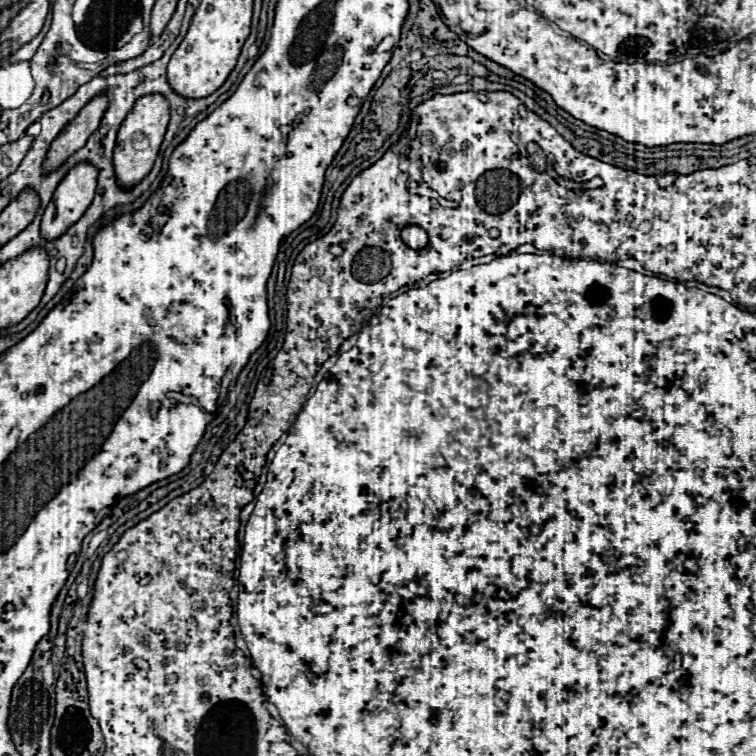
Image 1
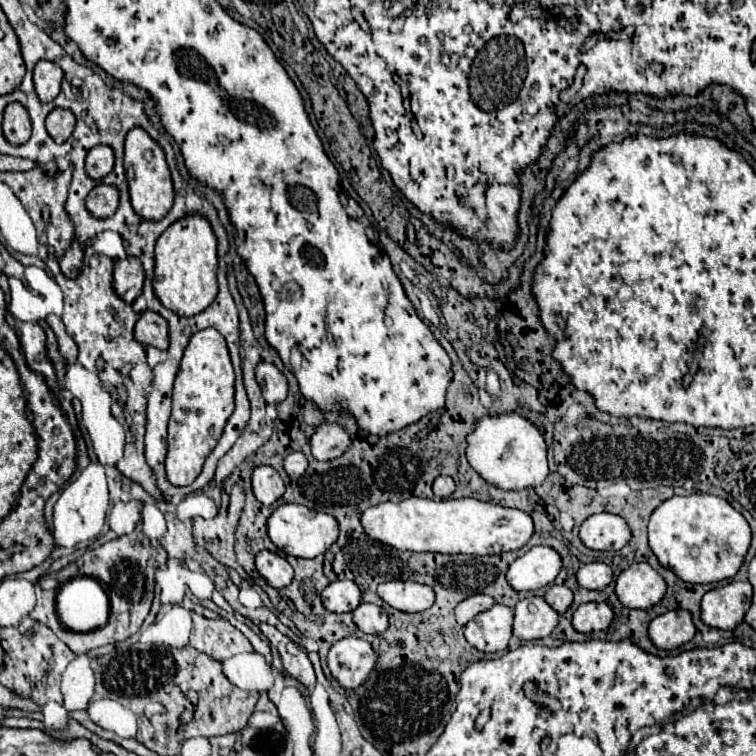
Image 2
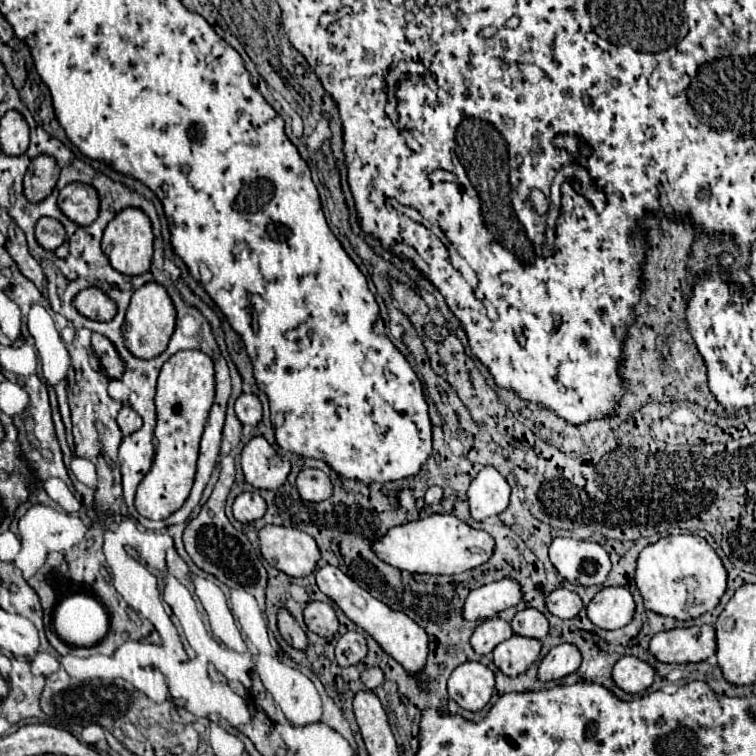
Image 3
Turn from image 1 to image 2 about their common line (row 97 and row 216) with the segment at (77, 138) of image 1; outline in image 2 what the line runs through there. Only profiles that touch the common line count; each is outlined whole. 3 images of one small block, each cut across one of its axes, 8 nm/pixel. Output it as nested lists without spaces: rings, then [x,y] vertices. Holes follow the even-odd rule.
[[[98,184],[92,188],[92,192],[86,198],[86,208],[96,216],[96,218],[108,218],[114,214],[118,208],[118,188],[110,184]]]

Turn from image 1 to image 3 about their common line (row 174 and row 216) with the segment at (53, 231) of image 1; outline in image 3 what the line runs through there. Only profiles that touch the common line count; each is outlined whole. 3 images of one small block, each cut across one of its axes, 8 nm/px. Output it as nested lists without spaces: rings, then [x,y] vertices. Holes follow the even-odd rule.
[[[68,184],[60,190],[58,208],[78,226],[88,226],[98,218],[98,194],[86,184]]]

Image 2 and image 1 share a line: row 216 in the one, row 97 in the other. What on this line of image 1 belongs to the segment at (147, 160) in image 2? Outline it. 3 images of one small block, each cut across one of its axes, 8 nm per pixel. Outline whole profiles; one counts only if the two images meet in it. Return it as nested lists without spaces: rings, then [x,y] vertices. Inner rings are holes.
[[[150,94],[150,96],[142,96],[140,100],[136,100],[134,108],[130,110],[130,114],[126,116],[126,120],[122,122],[122,126],[118,130],[118,140],[116,140],[116,148],[114,148],[112,164],[114,164],[116,184],[120,188],[132,188],[150,174],[154,160],[158,156],[160,144],[166,134],[168,118],[170,118],[170,108],[168,108],[168,102],[164,96]]]

